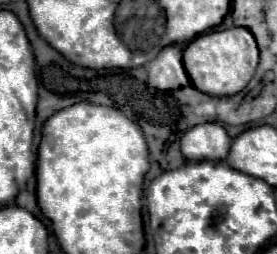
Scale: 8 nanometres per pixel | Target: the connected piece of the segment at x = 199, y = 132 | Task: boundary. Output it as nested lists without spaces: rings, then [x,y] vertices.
[[[217,122],[197,124],[181,136],[181,154],[187,160],[225,160],[229,146],[231,138]]]

